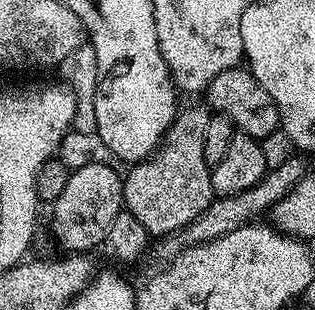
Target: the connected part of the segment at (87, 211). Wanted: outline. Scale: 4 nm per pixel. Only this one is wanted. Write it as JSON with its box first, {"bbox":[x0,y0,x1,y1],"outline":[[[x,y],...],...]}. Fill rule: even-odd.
{"bbox":[52,163,123,254],"outline":[[[92,163],[84,165],[69,173],[64,190],[52,204],[52,230],[59,244],[72,254],[84,254],[98,247],[105,241],[108,228],[116,214],[123,211],[123,177],[111,164]]]}

